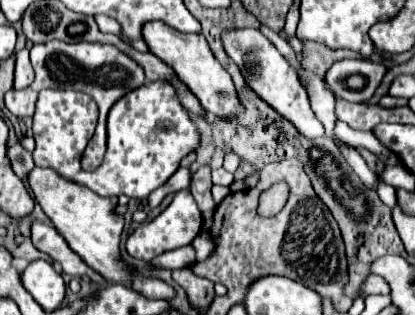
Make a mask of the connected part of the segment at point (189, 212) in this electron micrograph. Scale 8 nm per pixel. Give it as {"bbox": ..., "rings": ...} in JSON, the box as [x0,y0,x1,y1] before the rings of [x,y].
{"bbox":[126,190,202,260],"rings":[[[180,190],[180,192],[176,192],[174,200],[170,202],[170,206],[162,214],[158,214],[148,224],[140,224],[130,234],[130,238],[126,242],[126,250],[130,256],[134,256],[138,260],[152,260],[152,258],[160,256],[162,252],[176,250],[180,246],[188,246],[196,238],[196,234],[200,232],[200,226],[202,226],[202,216],[200,216],[200,210],[198,210],[190,190]]]}

